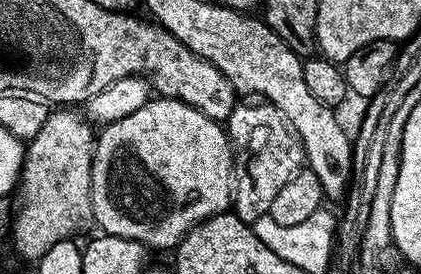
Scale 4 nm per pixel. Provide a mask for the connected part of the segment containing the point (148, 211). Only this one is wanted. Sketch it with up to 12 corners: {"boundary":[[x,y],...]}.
{"boundary":[[156,96],[98,130],[91,215],[174,250],[228,212],[220,122]]}

